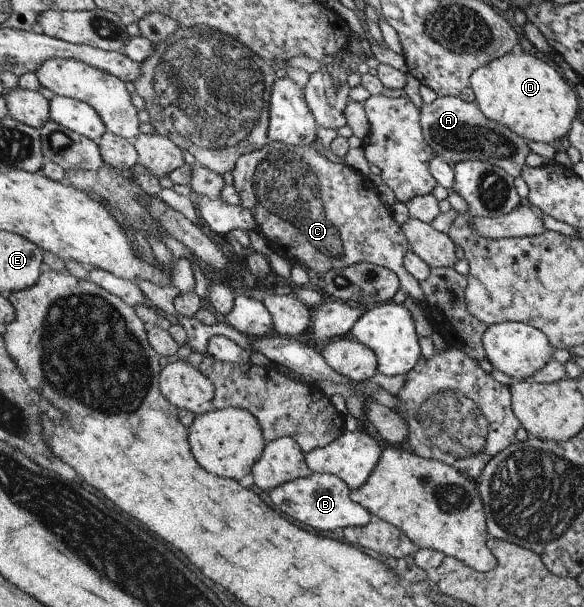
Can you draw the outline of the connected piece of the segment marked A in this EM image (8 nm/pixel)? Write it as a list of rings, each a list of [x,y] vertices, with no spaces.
[[[454,96],[438,97],[430,104],[423,103],[419,114],[422,136],[436,155],[456,163],[488,161],[514,178],[521,176],[526,158],[531,154],[528,141],[506,126],[486,118],[476,102],[465,102]]]

